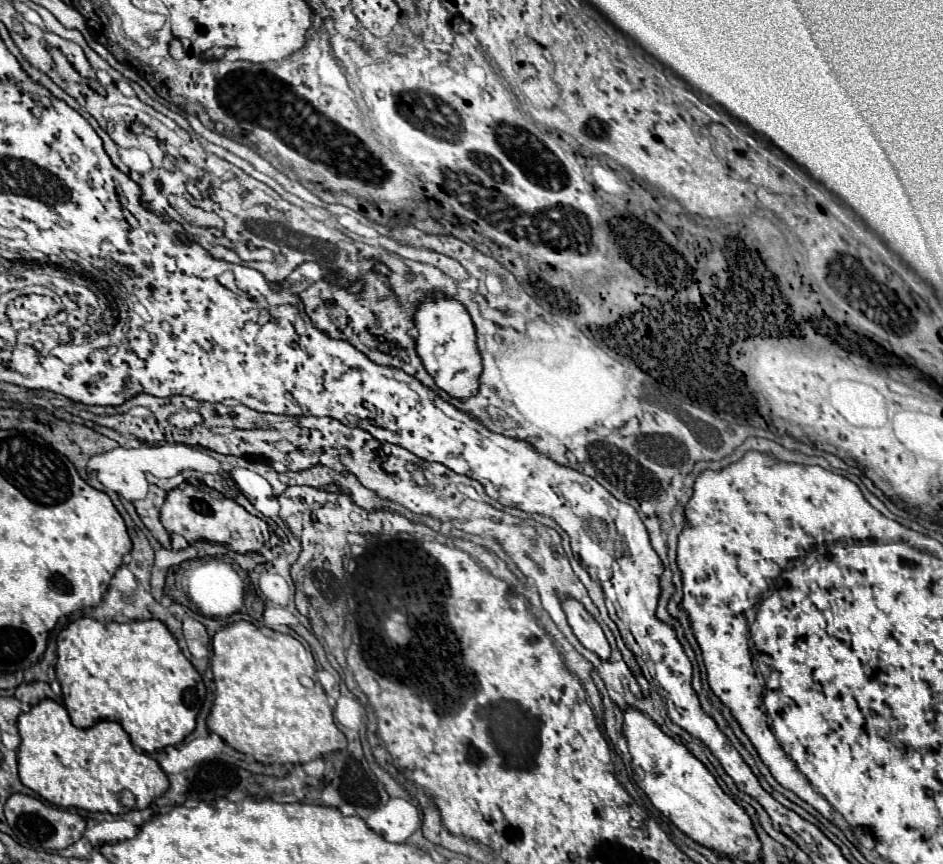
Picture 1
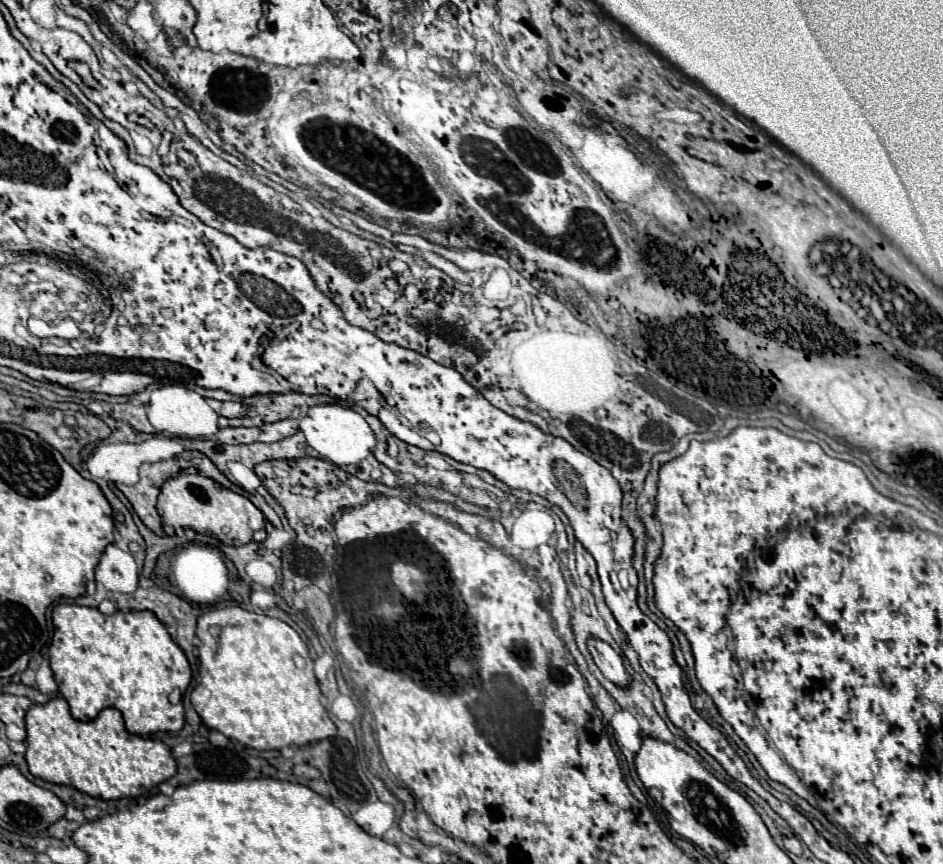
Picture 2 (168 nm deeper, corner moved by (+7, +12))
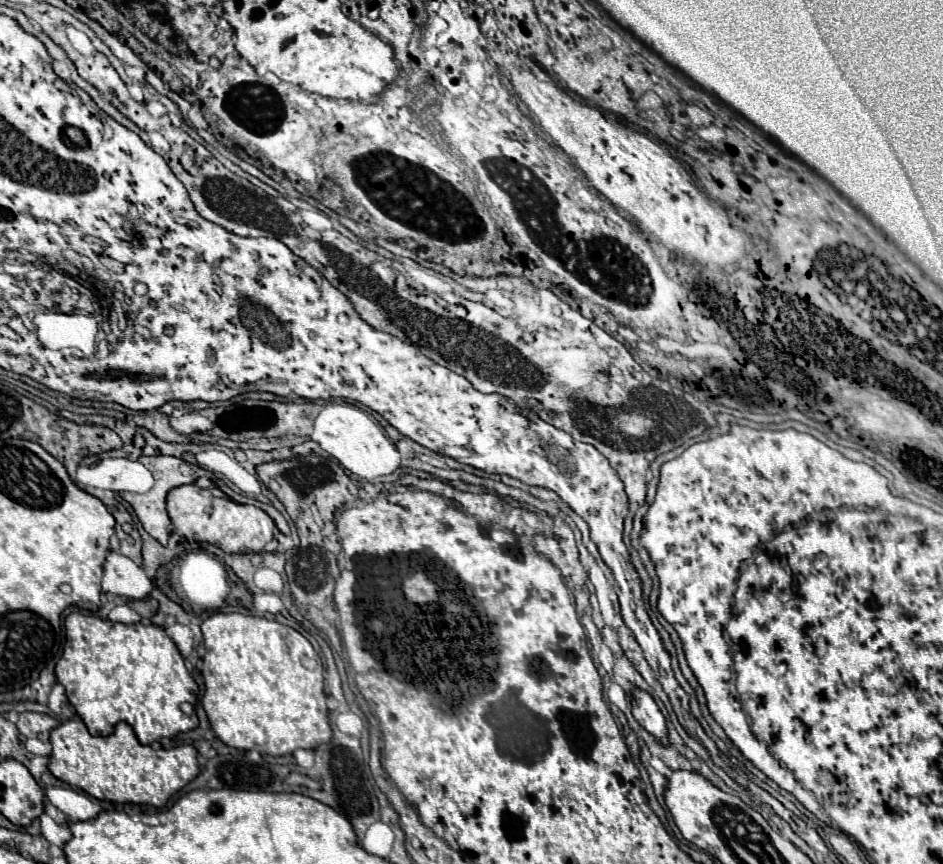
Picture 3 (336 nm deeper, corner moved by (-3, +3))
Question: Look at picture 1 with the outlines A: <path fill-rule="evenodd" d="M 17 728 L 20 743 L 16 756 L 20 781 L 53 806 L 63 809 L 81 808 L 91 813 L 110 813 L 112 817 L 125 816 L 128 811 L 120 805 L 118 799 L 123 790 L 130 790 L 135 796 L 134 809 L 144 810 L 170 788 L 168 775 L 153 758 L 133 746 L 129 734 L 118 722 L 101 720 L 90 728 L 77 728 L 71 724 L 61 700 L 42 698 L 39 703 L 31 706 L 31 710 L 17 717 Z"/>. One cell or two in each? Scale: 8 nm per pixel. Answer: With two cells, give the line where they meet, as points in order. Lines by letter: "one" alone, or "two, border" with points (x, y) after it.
A: one

